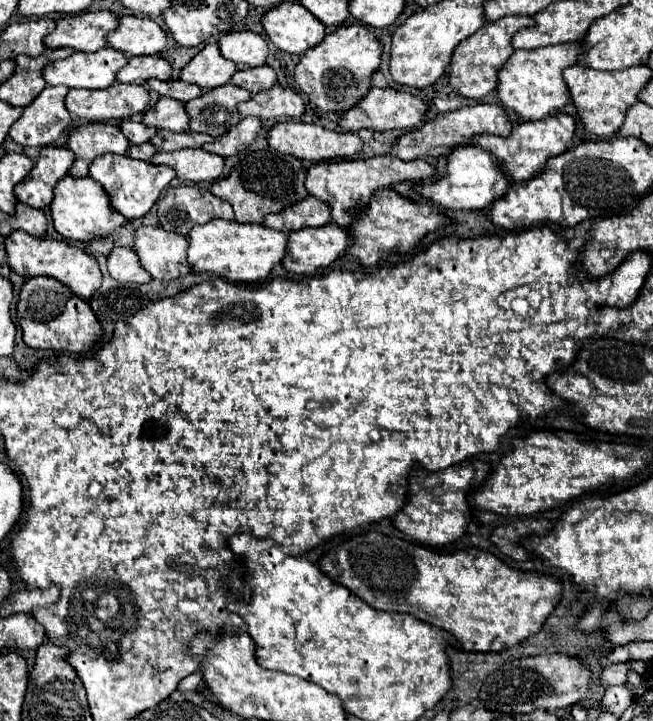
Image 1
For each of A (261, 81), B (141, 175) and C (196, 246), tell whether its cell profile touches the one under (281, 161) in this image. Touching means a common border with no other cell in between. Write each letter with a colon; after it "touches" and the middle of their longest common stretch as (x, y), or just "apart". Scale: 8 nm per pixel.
A: apart
B: apart
C: touches (247, 222)

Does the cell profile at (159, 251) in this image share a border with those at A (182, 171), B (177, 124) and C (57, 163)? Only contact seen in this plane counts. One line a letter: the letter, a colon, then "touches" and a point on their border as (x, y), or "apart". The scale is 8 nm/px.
A: apart
B: apart
C: apart

